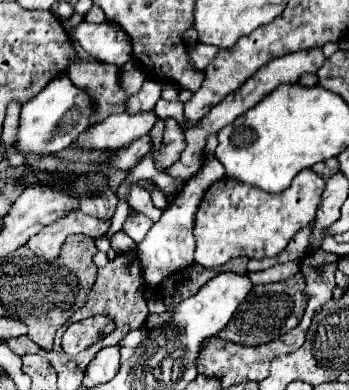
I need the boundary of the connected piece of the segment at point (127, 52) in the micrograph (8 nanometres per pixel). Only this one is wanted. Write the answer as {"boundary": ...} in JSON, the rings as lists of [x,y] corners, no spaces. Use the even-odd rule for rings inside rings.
{"boundary":[[[80,21],[72,27],[70,37],[94,59],[122,67],[132,59],[132,47],[126,31],[112,21],[88,23]]]}

